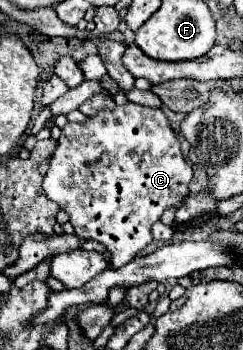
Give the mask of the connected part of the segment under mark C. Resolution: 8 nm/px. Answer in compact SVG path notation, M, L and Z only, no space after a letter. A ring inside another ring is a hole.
M126 104L114 110L102 110L84 124L70 122L62 128L60 144L50 160L50 168L44 176L42 188L46 196L60 204L70 216L70 224L78 238L96 240L110 252L110 268L120 268L128 264L140 250L152 242L150 226L160 220L168 206L174 206L180 198L188 196L188 184L192 180L192 168L186 164L180 142L160 108ZM90 138L100 138L90 152Z

